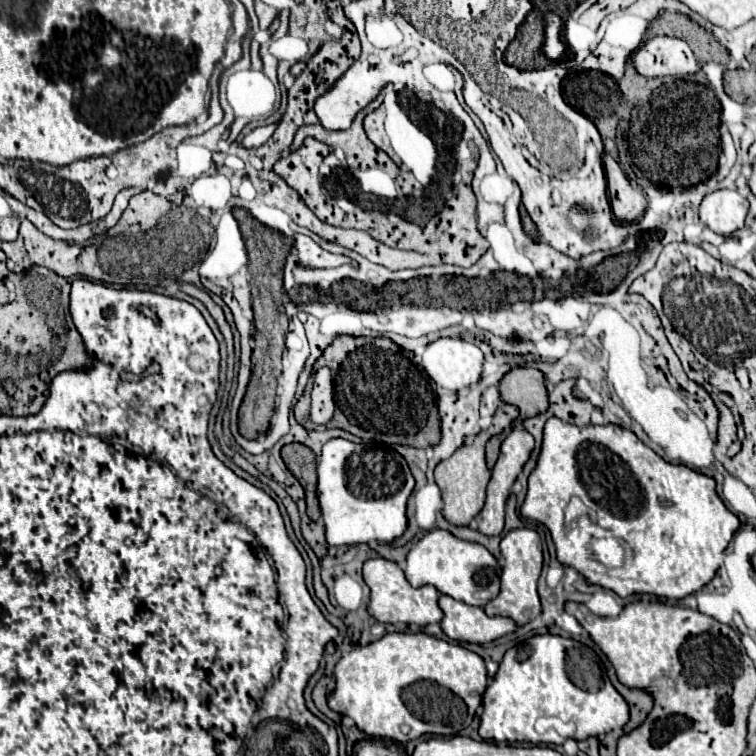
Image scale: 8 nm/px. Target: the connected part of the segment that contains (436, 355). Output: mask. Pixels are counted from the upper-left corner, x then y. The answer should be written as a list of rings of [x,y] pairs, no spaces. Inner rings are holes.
[[[436,339],[422,357],[424,373],[440,387],[458,391],[478,383],[482,373],[482,351],[462,339]]]

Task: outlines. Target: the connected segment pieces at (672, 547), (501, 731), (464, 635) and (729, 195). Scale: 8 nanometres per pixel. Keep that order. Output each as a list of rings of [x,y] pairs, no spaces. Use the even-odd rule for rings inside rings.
[[[550,417],[550,421],[544,427],[542,451],[536,469],[528,477],[528,495],[520,511],[526,519],[540,521],[550,529],[558,551],[558,561],[562,565],[574,567],[580,575],[588,579],[588,583],[612,589],[620,597],[628,597],[632,593],[652,593],[660,597],[682,599],[686,595],[696,593],[714,579],[724,559],[724,551],[740,527],[738,517],[732,511],[728,511],[726,505],[720,501],[712,477],[688,469],[686,465],[666,463],[650,447],[646,447],[632,431],[620,425],[578,427],[558,417]],[[570,497],[580,497],[586,503],[586,507],[599,510],[596,522],[582,515],[571,524],[568,534],[566,527],[562,525],[562,517]],[[660,499],[668,499],[670,507],[664,507]],[[620,531],[622,541],[626,541],[626,565],[622,565],[622,569],[606,569],[606,565],[598,565],[598,559],[594,557],[590,543],[602,539],[602,535],[606,533],[614,537]]]
[[[558,635],[532,637],[526,643],[520,643],[512,649],[508,649],[502,663],[500,663],[498,673],[490,679],[490,685],[484,693],[484,713],[482,713],[482,719],[480,719],[480,731],[478,733],[480,733],[482,739],[498,741],[498,743],[502,743],[502,741],[508,741],[508,743],[526,741],[526,743],[534,743],[534,745],[552,743],[544,735],[534,731],[534,723],[542,715],[546,715],[546,717],[556,715],[556,717],[562,717],[564,721],[574,721],[576,723],[576,737],[574,739],[578,739],[578,741],[588,739],[592,735],[604,735],[604,733],[608,733],[616,727],[626,725],[628,719],[630,719],[628,703],[614,689],[614,685],[606,679],[608,679],[606,669],[604,669],[600,657],[590,647],[586,647],[578,641],[572,641],[572,639],[558,637]]]
[[[440,595],[440,609],[444,611],[442,631],[454,641],[490,643],[516,631],[516,623],[510,617],[488,617],[484,609],[466,605],[448,595]]]
[[[720,189],[704,197],[700,205],[700,221],[718,235],[730,235],[744,227],[748,199],[734,189]]]

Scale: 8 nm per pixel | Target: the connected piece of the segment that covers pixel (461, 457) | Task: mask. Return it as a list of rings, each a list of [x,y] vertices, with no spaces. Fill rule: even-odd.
[[[500,405],[496,415],[494,415],[494,425],[482,433],[478,433],[472,441],[472,445],[464,445],[462,449],[458,449],[458,453],[454,453],[452,457],[448,457],[446,461],[440,461],[434,477],[436,477],[436,485],[442,491],[442,501],[444,501],[444,517],[446,521],[450,521],[452,525],[464,527],[470,525],[470,521],[480,513],[480,509],[484,507],[484,499],[486,499],[486,485],[490,481],[490,471],[486,467],[486,459],[484,459],[484,445],[486,441],[496,435],[502,433],[504,429],[512,427],[512,421],[518,417],[518,407],[514,405]]]

